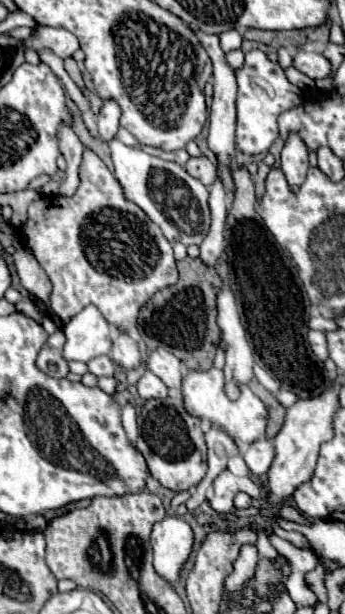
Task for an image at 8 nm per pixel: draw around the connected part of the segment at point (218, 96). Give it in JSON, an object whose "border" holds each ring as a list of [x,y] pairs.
{"border":[[[193,29],[193,33],[197,35],[197,39],[201,41],[201,45],[205,47],[207,55],[213,61],[213,103],[211,103],[211,111],[209,111],[209,137],[207,137],[207,145],[213,151],[215,159],[217,159],[217,177],[221,179],[223,187],[227,189],[227,193],[235,191],[235,183],[233,183],[233,169],[231,169],[231,159],[235,155],[235,93],[237,93],[237,85],[235,85],[235,75],[233,69],[227,65],[225,61],[225,53],[221,51],[219,45],[219,37],[213,33],[203,33],[199,29]]]}

